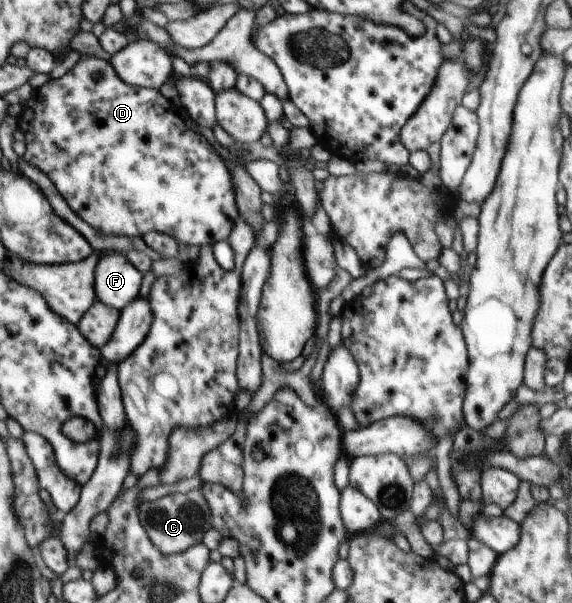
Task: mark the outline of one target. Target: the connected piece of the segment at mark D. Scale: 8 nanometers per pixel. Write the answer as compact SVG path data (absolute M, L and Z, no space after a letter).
M83 54L79 62L64 76L50 79L38 88L31 98L23 102L18 119L19 130L23 132L26 142L26 152L21 158L48 176L55 188L59 190L59 194L65 198L69 208L91 228L99 230L99 233L103 233L105 236L109 234L142 237L150 232L158 232L169 234L178 243L198 247L213 246L220 240L228 240L235 220L238 218L238 206L233 176L231 176L229 168L225 166L222 157L203 135L187 126L183 113L171 100L165 98L159 90L137 88L123 82L117 76L110 60Z

